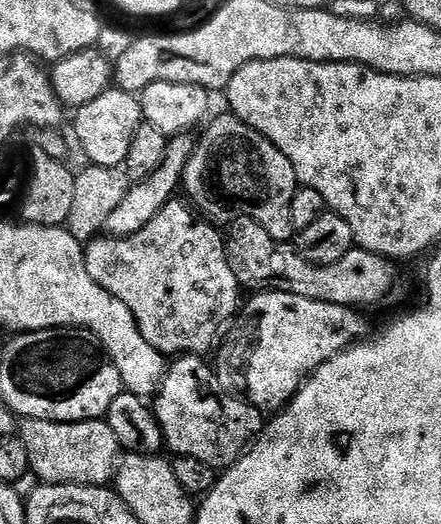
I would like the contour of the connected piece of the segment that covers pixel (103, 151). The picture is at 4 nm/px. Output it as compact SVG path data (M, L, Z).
M112 86L101 97L89 101L89 105L78 108L75 115L75 139L83 150L88 164L96 167L123 167L129 157L129 145L145 120L139 95Z

